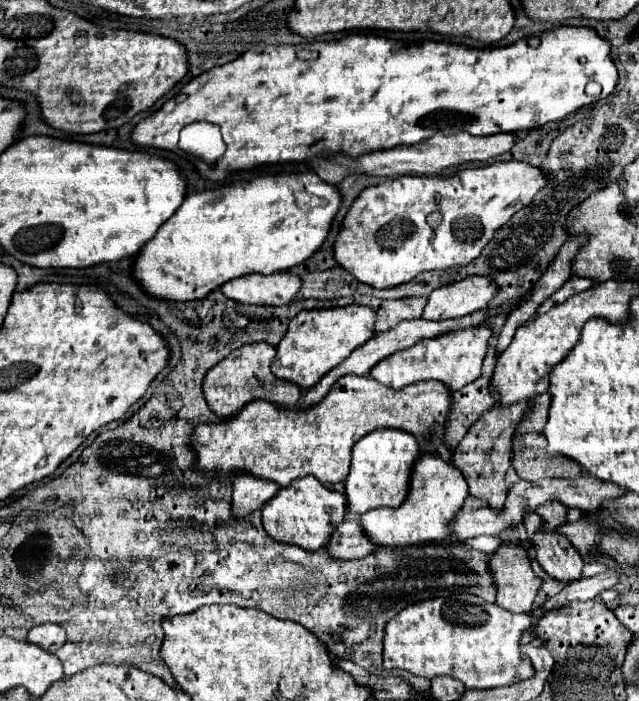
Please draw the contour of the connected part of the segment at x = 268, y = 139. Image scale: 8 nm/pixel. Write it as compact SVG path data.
M561 26L561 28L555 28L551 32L545 32L541 36L541 44L537 48L529 48L527 46L527 40L519 40L515 44L509 44L509 46L503 46L503 48L467 48L467 46L455 46L455 44L447 44L447 42L423 42L423 44L403 44L403 42L397 42L397 40L389 40L389 38L383 38L383 36L375 36L375 34L349 34L341 40L331 40L331 42L313 42L313 44L305 44L305 48L311 48L315 50L319 56L315 60L301 60L297 56L297 50L301 46L291 46L291 44L285 44L285 46L265 46L263 50L249 50L245 52L243 56L239 56L237 60L233 62L227 62L223 66L215 66L211 68L209 72L203 72L199 76L195 76L191 82L187 82L179 96L167 100L157 112L153 112L151 116L147 116L145 120L141 120L133 132L131 132L131 142L137 144L137 146L149 146L149 148L161 148L161 150L177 150L177 142L179 142L179 130L185 128L187 124L195 122L195 120L205 120L205 122L211 122L211 124L217 124L221 128L221 134L223 134L223 142L227 144L227 150L225 154L219 158L217 166L211 168L211 166L205 166L205 168L199 168L197 166L197 172L201 174L201 178L205 180L211 180L211 182L224 182L228 175L234 172L241 172L241 170L253 170L257 166L265 166L265 164L301 164L301 162L309 162L313 160L313 156L319 156L319 154L347 154L351 158L359 158L367 152L375 152L375 150L387 150L387 148L395 148L395 146L413 146L413 144L419 144L427 138L431 138L433 134L445 134L445 136L451 136L451 132L469 132L473 136L491 136L491 134L499 134L499 132L521 132L521 130L531 130L531 128L537 128L537 126L543 126L547 122L555 122L555 120L563 120L571 114L575 114L579 108L595 102L597 98L591 98L585 94L585 86L589 80L601 84L601 96L599 98L607 98L615 84L617 84L617 68L611 60L611 44L605 42L603 38L597 36L595 30L591 28L571 28L571 26Z

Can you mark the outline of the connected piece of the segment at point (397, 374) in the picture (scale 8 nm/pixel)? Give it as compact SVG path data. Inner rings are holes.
M481 324L479 328L459 328L455 332L445 332L445 336L419 340L419 344L395 352L393 356L387 356L379 364L375 364L371 376L391 388L403 388L419 380L437 380L449 390L459 390L481 376L481 364L487 354L491 336L493 330L489 328L489 324Z

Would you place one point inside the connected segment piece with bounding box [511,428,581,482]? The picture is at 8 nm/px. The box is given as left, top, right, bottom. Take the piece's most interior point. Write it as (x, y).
(530, 458)

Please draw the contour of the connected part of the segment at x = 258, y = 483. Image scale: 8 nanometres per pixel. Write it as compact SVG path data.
M235 476L233 478L233 512L235 516L245 516L261 508L271 496L279 492L279 484L273 480L253 480L255 476Z

